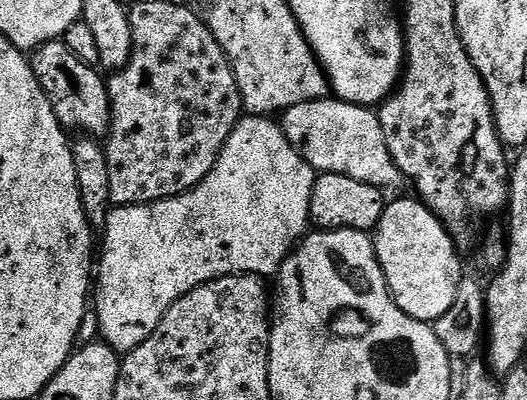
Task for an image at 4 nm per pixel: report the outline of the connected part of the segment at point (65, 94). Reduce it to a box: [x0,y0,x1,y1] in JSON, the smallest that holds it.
[33,40,111,139]

